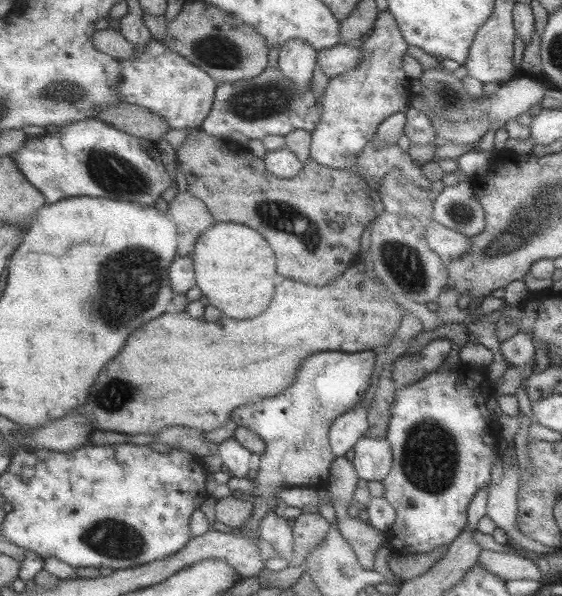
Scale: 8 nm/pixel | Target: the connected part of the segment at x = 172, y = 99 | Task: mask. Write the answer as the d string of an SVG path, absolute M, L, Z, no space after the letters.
M152 38L146 47L136 49L138 56L120 59L124 68L118 90L121 102L155 111L169 124L169 130L201 129L215 106L219 84L216 78L184 56L173 52L157 38Z

